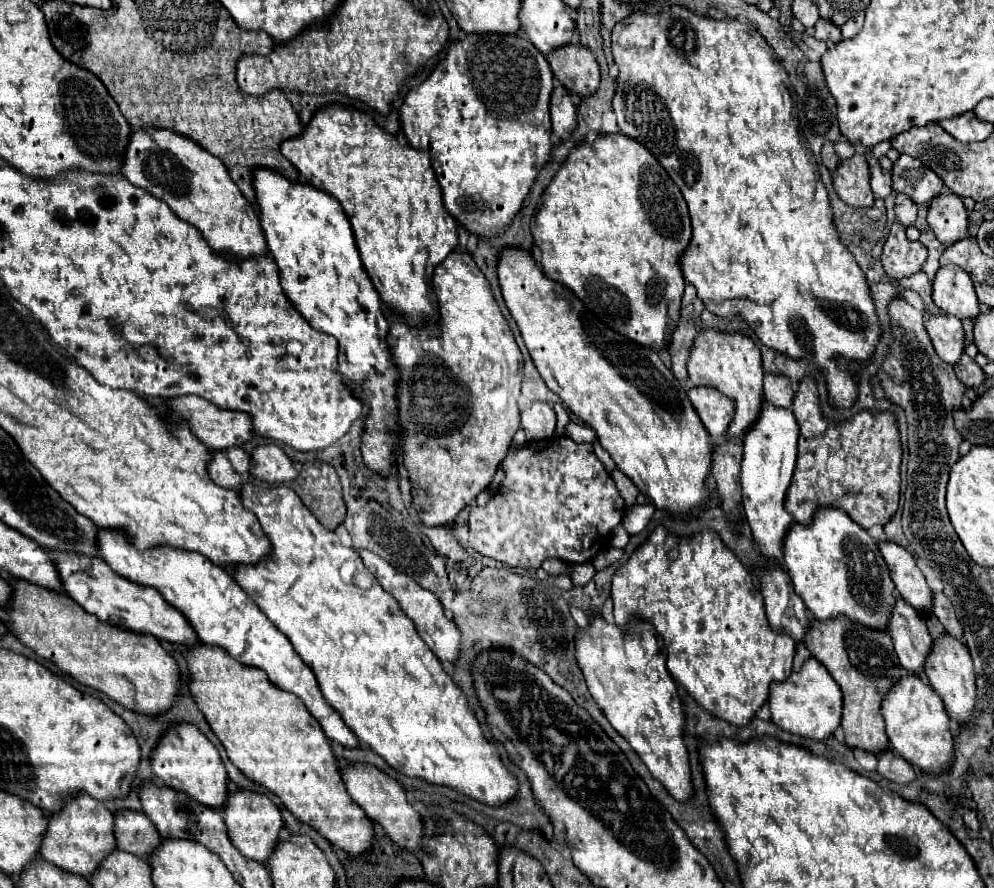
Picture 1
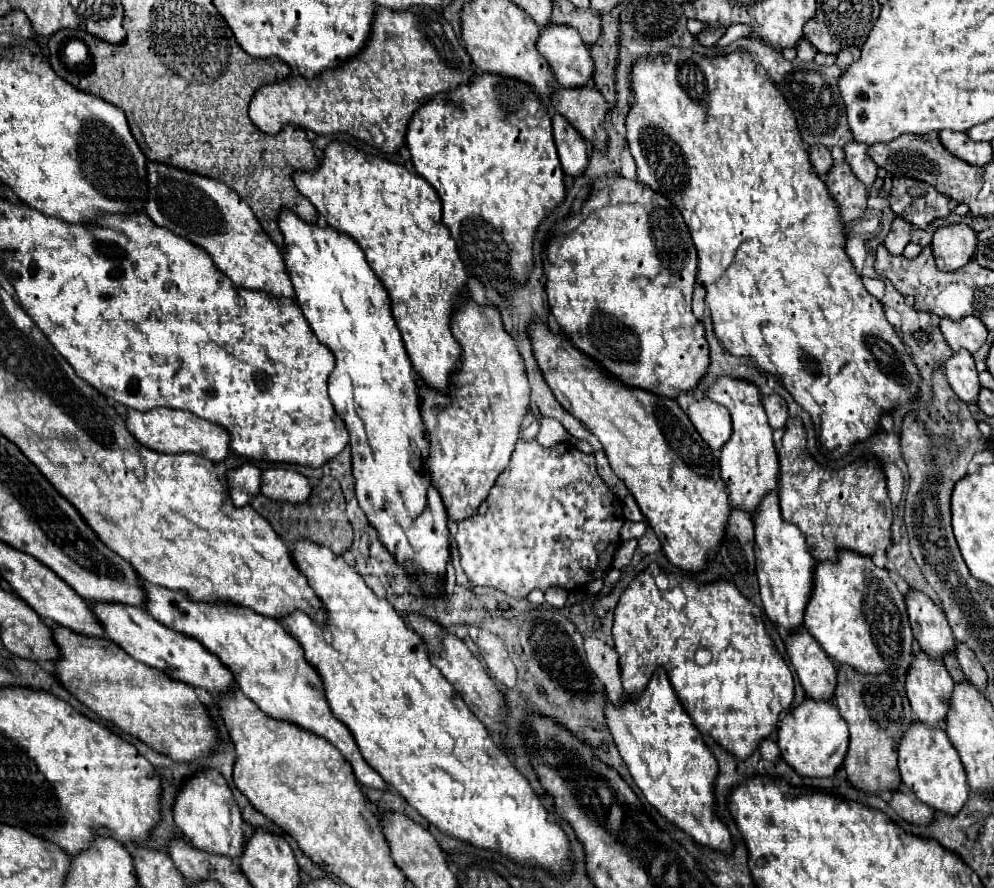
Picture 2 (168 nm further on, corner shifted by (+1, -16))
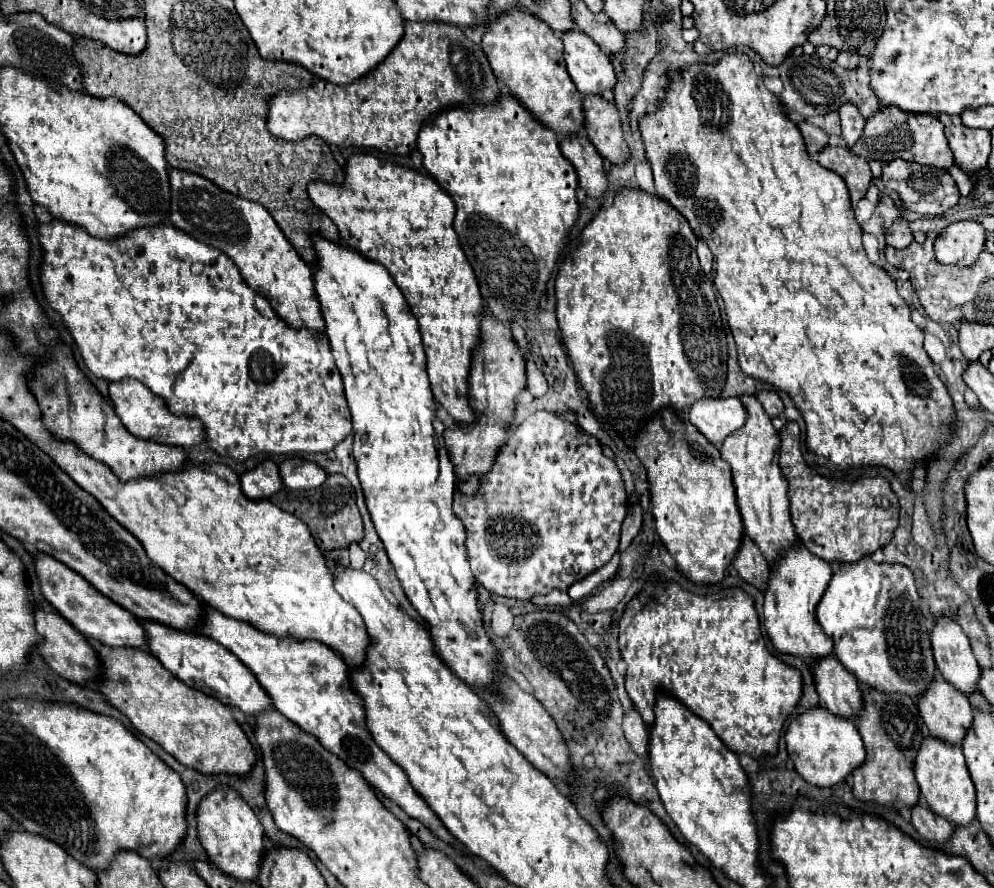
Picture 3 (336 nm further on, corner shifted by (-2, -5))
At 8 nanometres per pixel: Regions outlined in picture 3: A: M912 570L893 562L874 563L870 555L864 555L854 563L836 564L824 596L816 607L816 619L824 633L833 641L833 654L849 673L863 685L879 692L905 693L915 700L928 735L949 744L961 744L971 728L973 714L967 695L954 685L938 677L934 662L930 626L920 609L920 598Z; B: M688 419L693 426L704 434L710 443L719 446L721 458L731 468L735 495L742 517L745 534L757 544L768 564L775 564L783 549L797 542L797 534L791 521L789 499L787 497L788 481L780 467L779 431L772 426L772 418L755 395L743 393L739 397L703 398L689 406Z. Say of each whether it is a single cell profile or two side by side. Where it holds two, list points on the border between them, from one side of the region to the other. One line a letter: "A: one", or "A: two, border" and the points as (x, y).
A: two, border (937, 677), (926, 686), (924, 692), (916, 701)
B: two, border (738, 397), (746, 411), (745, 420), (720, 446)

